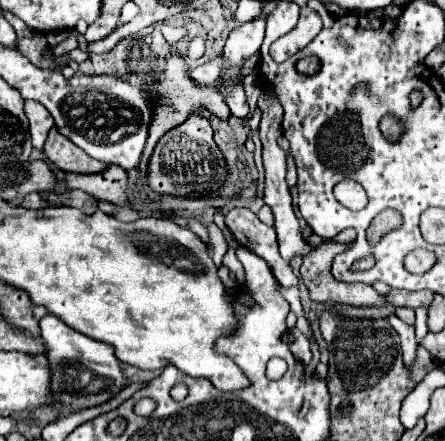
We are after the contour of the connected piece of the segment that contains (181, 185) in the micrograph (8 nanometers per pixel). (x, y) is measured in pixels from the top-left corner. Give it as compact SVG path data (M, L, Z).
M192 114L184 124L166 132L158 140L148 162L148 186L158 194L170 194L178 198L200 200L202 196L210 196L226 182L228 176L228 162L214 142L210 120L198 114Z

